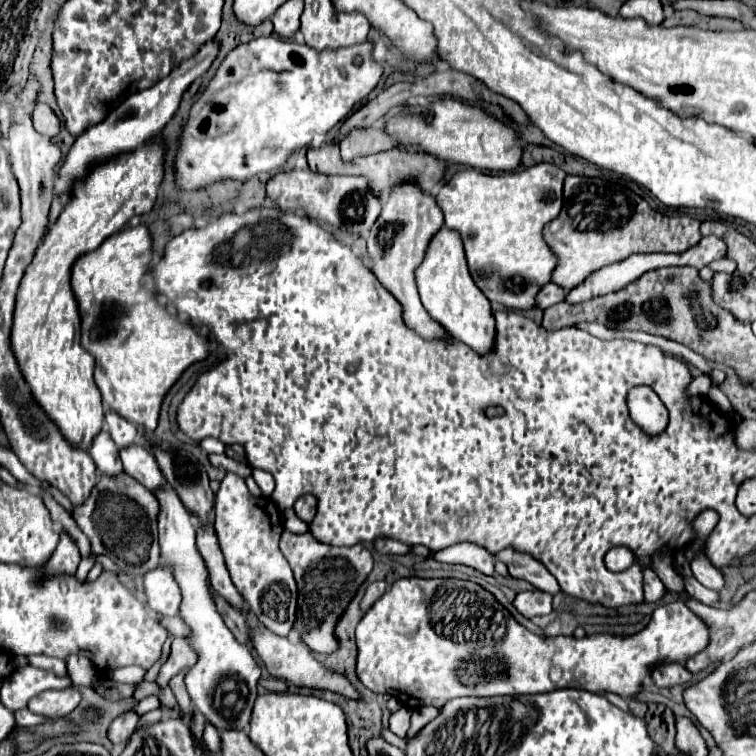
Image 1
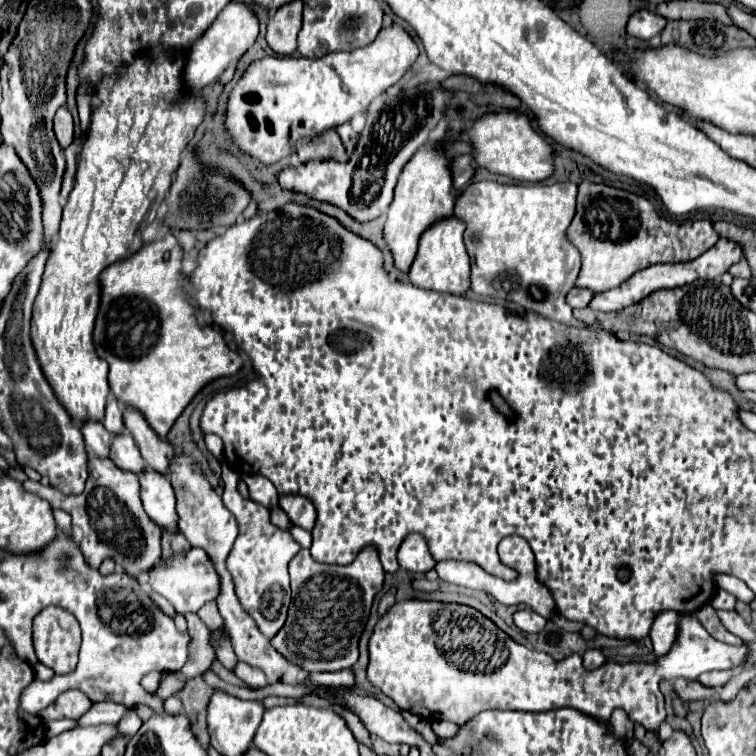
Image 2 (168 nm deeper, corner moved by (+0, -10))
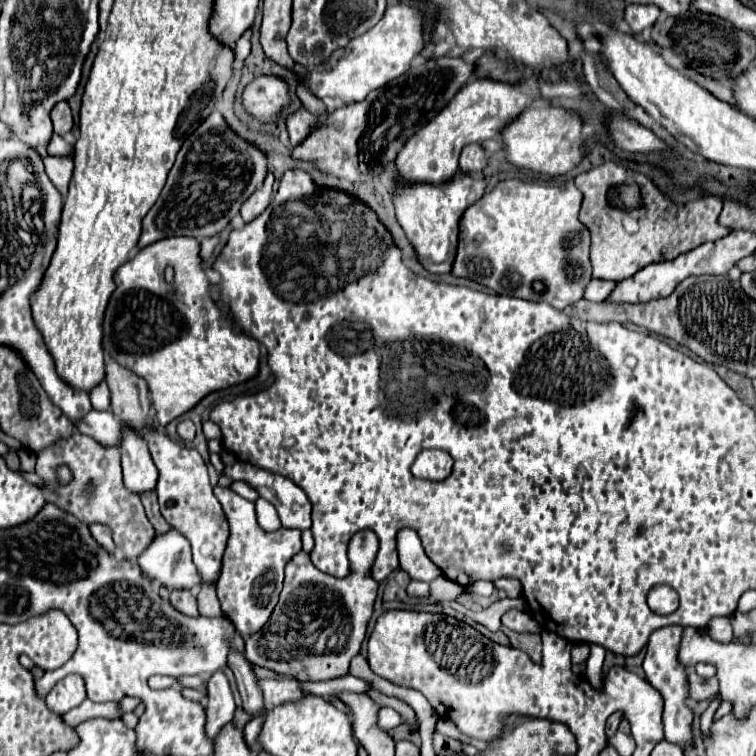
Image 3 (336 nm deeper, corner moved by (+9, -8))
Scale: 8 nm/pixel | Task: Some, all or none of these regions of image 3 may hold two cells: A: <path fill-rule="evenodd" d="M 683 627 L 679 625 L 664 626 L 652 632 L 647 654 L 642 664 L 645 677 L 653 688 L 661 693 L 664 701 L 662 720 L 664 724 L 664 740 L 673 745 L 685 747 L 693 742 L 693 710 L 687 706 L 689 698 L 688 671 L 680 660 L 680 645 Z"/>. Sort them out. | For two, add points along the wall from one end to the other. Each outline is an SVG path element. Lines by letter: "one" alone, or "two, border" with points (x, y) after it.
A: one

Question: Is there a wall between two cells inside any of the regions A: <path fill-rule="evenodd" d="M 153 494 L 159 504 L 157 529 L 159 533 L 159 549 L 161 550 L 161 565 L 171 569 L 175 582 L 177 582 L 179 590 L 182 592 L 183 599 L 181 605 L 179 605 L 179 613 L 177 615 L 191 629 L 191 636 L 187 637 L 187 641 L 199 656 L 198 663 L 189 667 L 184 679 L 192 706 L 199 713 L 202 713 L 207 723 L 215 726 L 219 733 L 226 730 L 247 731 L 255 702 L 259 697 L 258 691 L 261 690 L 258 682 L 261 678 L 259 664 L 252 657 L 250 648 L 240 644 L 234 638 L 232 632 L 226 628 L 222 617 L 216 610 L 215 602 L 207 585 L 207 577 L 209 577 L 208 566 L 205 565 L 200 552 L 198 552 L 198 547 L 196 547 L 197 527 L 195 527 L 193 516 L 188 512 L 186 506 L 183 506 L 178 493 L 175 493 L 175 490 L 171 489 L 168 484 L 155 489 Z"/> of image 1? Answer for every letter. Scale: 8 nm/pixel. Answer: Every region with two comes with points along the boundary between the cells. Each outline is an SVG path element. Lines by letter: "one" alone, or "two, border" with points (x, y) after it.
A: one

